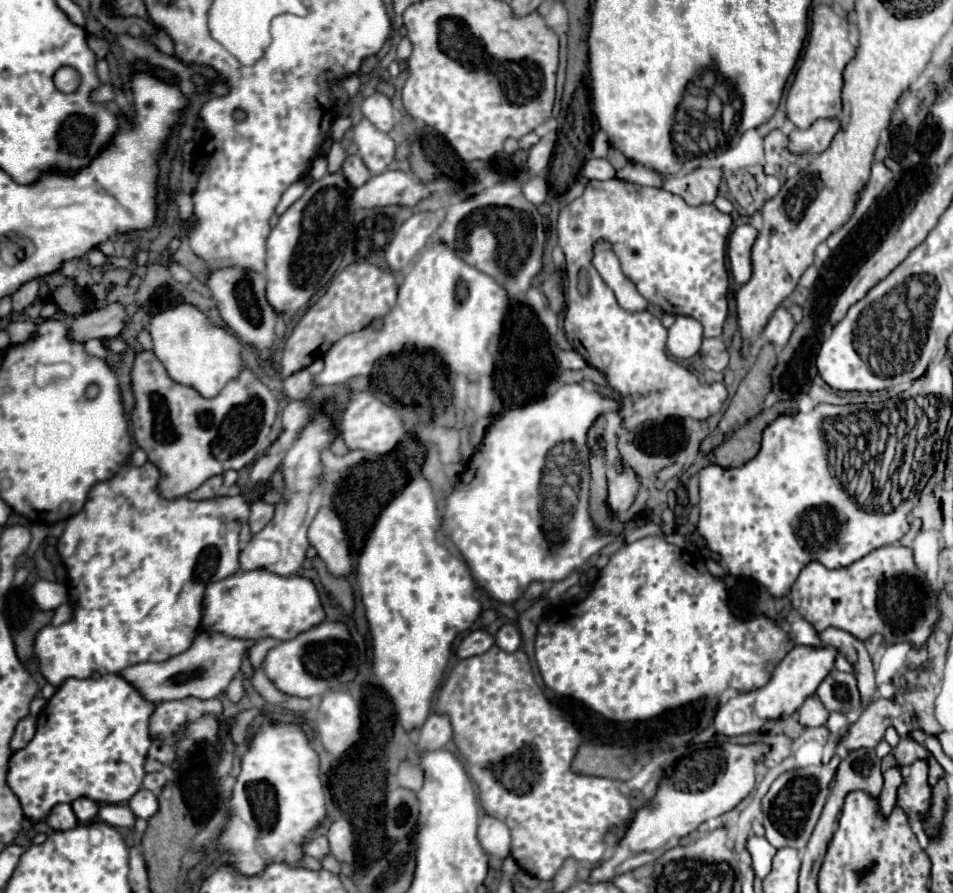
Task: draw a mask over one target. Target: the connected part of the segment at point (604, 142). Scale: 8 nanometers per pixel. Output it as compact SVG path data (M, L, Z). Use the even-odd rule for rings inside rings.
M598 131L592 139L592 155L594 157L606 157L610 149L610 143L608 143L608 135L604 131Z

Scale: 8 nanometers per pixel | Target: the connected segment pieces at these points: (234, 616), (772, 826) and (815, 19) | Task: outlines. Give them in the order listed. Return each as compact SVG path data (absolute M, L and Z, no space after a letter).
M254 569L240 571L206 587L202 601L202 627L234 639L294 639L296 635L320 625L324 611L318 591L310 579L280 577L276 573Z
M834 757L830 763L786 771L770 785L768 793L762 799L762 813L764 813L762 825L766 831L764 837L768 839L768 843L772 843L776 849L782 849L782 847L804 849L806 847L816 827L816 821L820 819L824 803L828 801L830 785L834 781L838 761L840 757Z
M818 5L812 11L812 27L808 35L808 45L804 49L802 61L794 75L794 83L788 89L786 97L786 113L788 119L798 127L806 129L816 119L822 117L838 117L842 113L840 91L844 87L844 67L850 59L854 59L856 49L848 41L848 21L842 13L838 13L830 5Z

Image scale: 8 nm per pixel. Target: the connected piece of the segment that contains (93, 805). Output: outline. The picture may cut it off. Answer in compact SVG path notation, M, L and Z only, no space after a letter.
M76 799L72 803L72 809L74 809L80 823L90 823L92 819L96 819L96 815L100 811L100 805L92 799Z

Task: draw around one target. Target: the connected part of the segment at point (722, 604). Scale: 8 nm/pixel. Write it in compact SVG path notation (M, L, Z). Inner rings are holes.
M648 535L642 537L630 545L624 545L610 557L610 563L600 571L600 577L596 581L594 593L590 593L582 603L578 603L564 619L560 621L540 621L538 633L536 633L536 663L542 673L542 679L546 687L554 689L560 695L568 695L572 699L582 699L592 711L600 713L602 717L616 721L616 723L636 723L636 721L650 721L660 717L662 713L670 709L684 707L688 703L700 701L700 699L718 699L726 689L736 689L738 693L748 693L754 689L764 687L774 671L774 665L778 665L784 655L794 647L794 641L790 639L790 633L786 633L774 619L766 615L754 615L750 619L738 619L732 615L727 603L727 592L724 581L714 577L702 557L694 557L688 551L682 551L680 547L666 541L664 535Z

